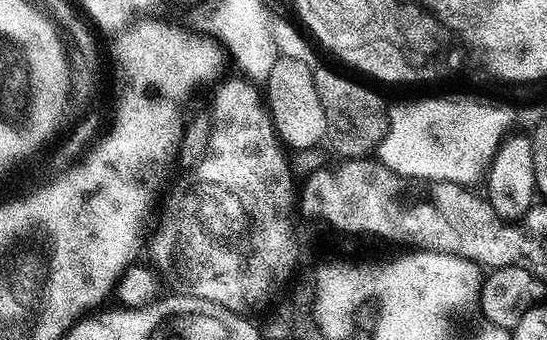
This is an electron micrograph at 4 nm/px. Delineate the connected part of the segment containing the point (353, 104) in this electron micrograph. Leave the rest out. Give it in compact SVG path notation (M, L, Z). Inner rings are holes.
M327 65L313 68L315 90L319 93L319 102L323 102L323 114L327 114L328 135L333 136L337 148L345 158L365 158L376 150L382 138L387 134L389 114L387 104L381 101L377 92L372 92L365 84L336 72Z

